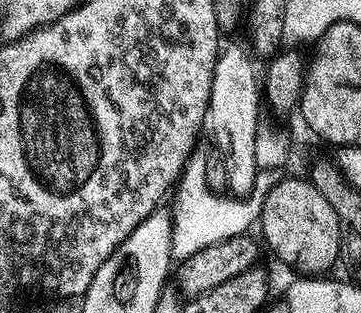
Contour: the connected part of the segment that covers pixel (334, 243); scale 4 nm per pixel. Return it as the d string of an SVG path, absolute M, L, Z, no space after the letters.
M287 177L284 181L279 181L268 193L262 194L263 206L259 212L257 229L263 232L261 241L275 252L275 257L283 265L288 265L291 269L296 269L299 275L323 275L326 269L331 269L335 265L335 260L340 260L339 240L341 231L339 230L339 220L333 207L325 200L325 195L317 191L317 187L311 185L310 180L299 177Z

